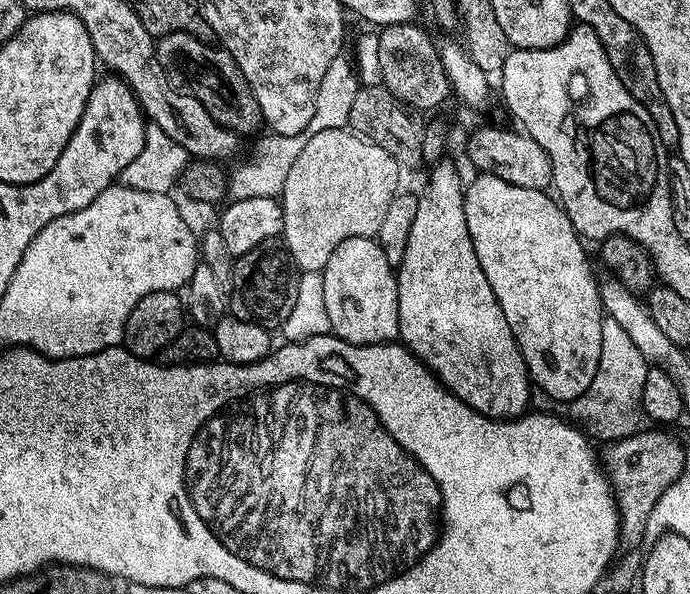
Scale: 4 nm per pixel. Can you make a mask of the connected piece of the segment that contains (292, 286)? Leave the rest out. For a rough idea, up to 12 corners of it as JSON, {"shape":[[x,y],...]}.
{"shape":[[255,248],[231,265],[227,311],[276,330],[298,272],[283,251]]}

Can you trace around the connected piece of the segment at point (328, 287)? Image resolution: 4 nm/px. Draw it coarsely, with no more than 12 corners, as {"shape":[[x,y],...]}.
{"shape":[[346,238],[323,276],[331,335],[399,337],[396,268]]}

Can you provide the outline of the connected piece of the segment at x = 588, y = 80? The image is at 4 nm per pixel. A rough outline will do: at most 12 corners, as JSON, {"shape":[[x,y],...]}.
{"shape":[[577,23],[498,80],[557,197],[648,188],[662,146]]}

